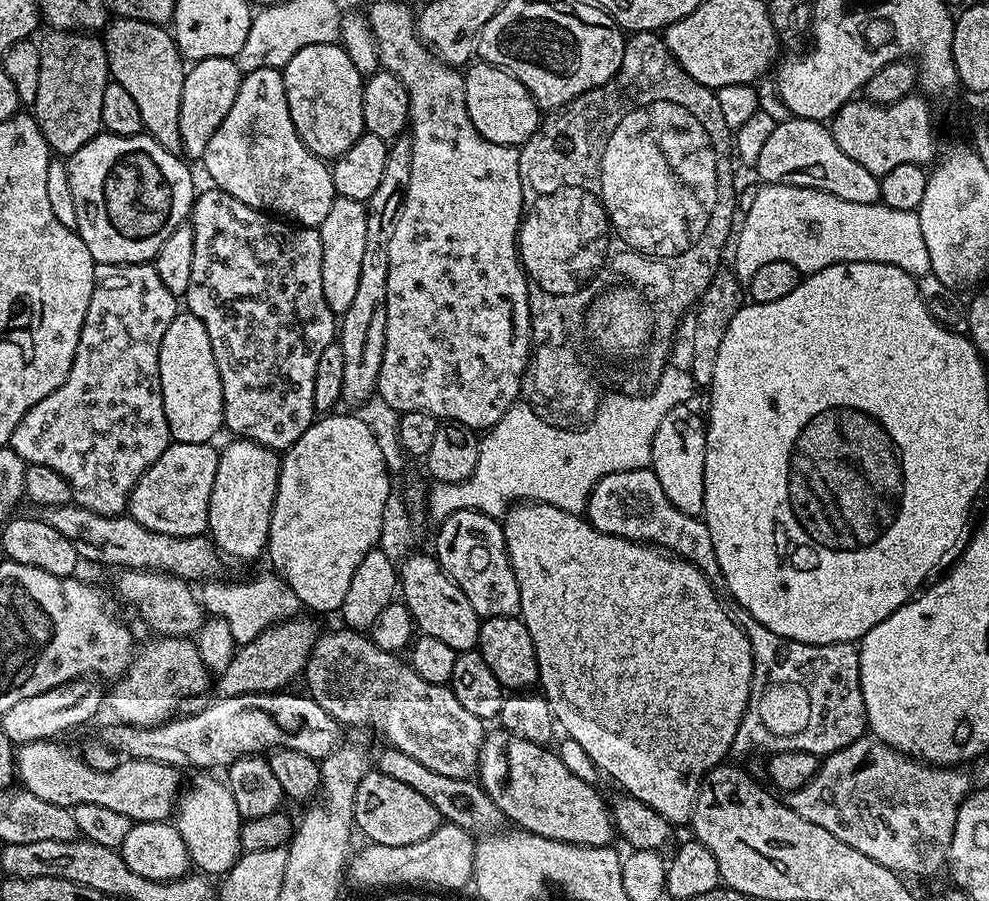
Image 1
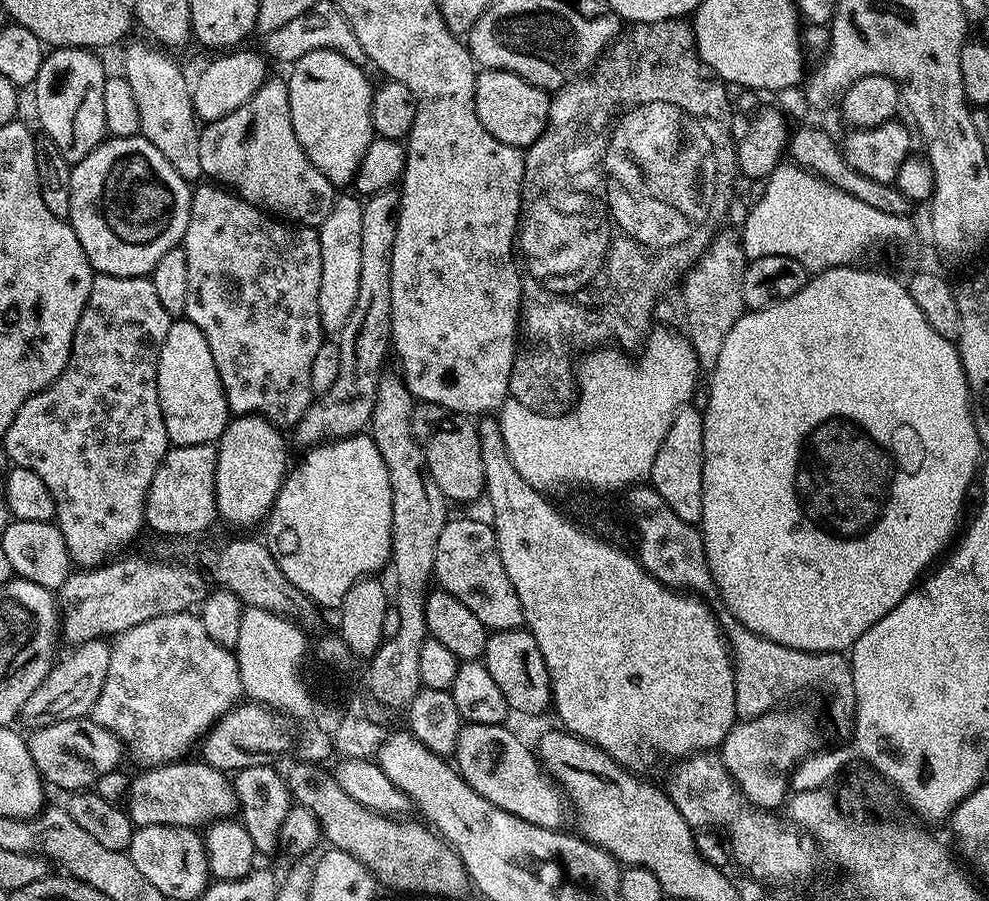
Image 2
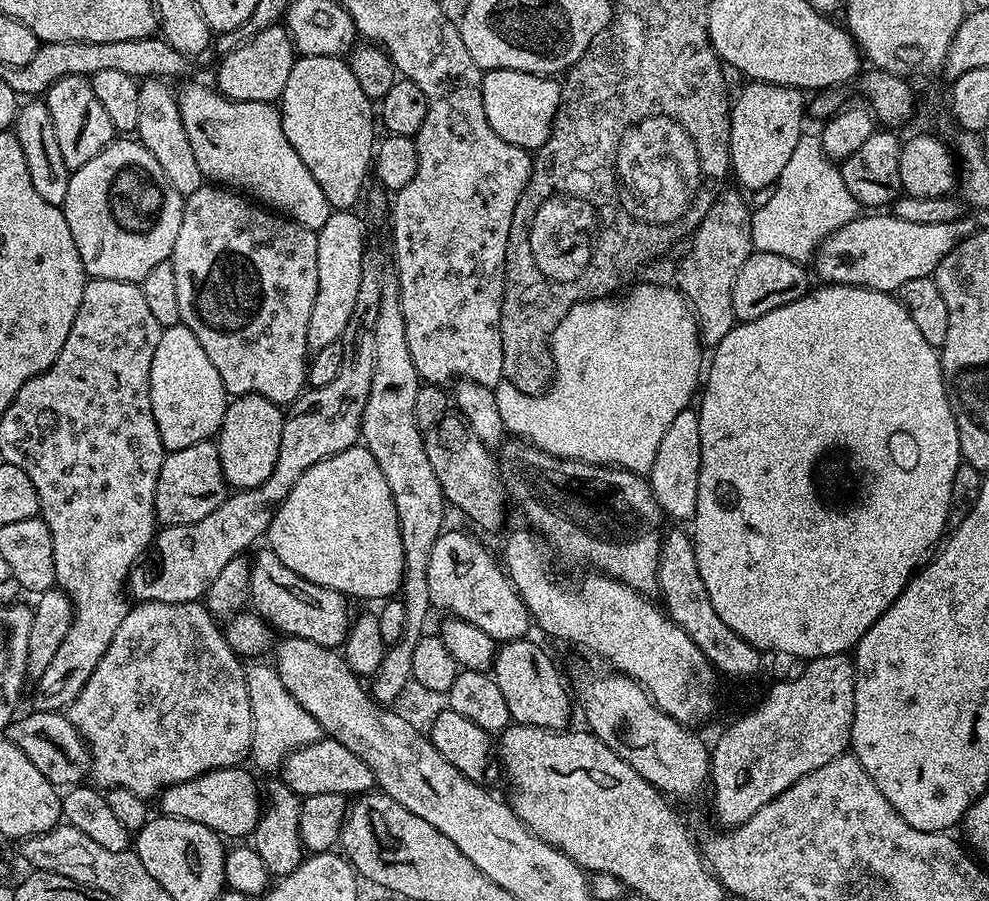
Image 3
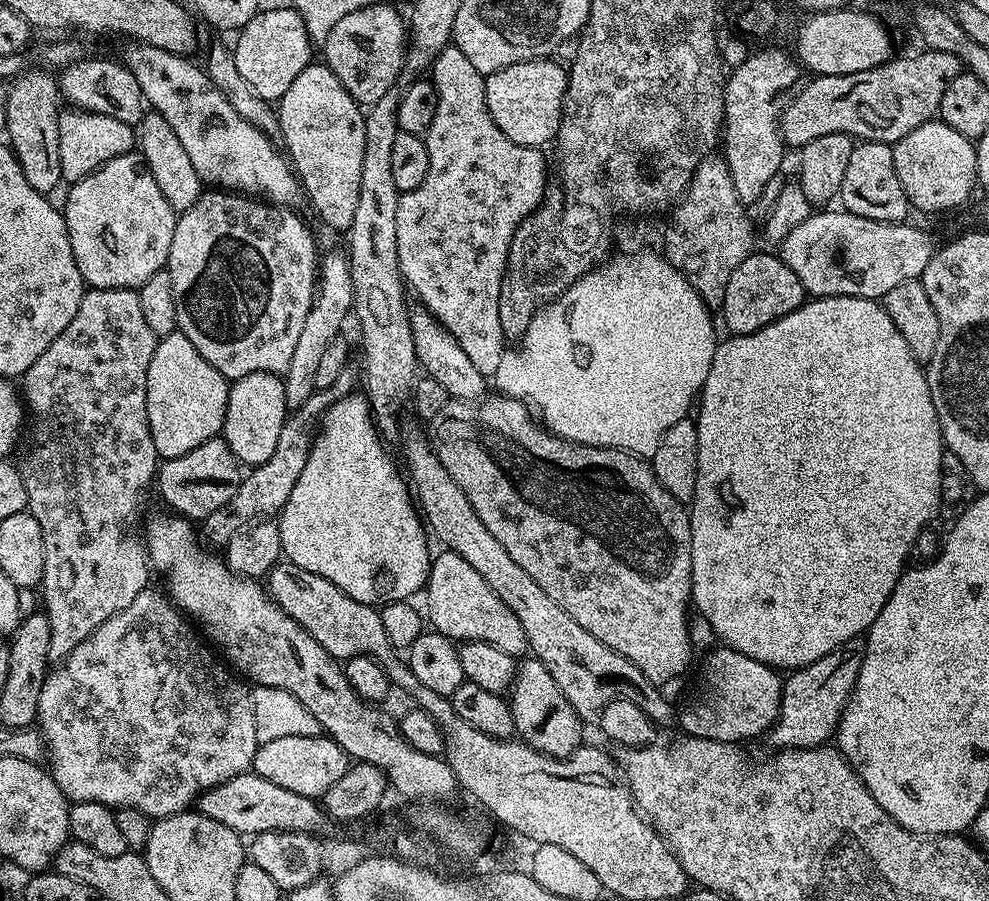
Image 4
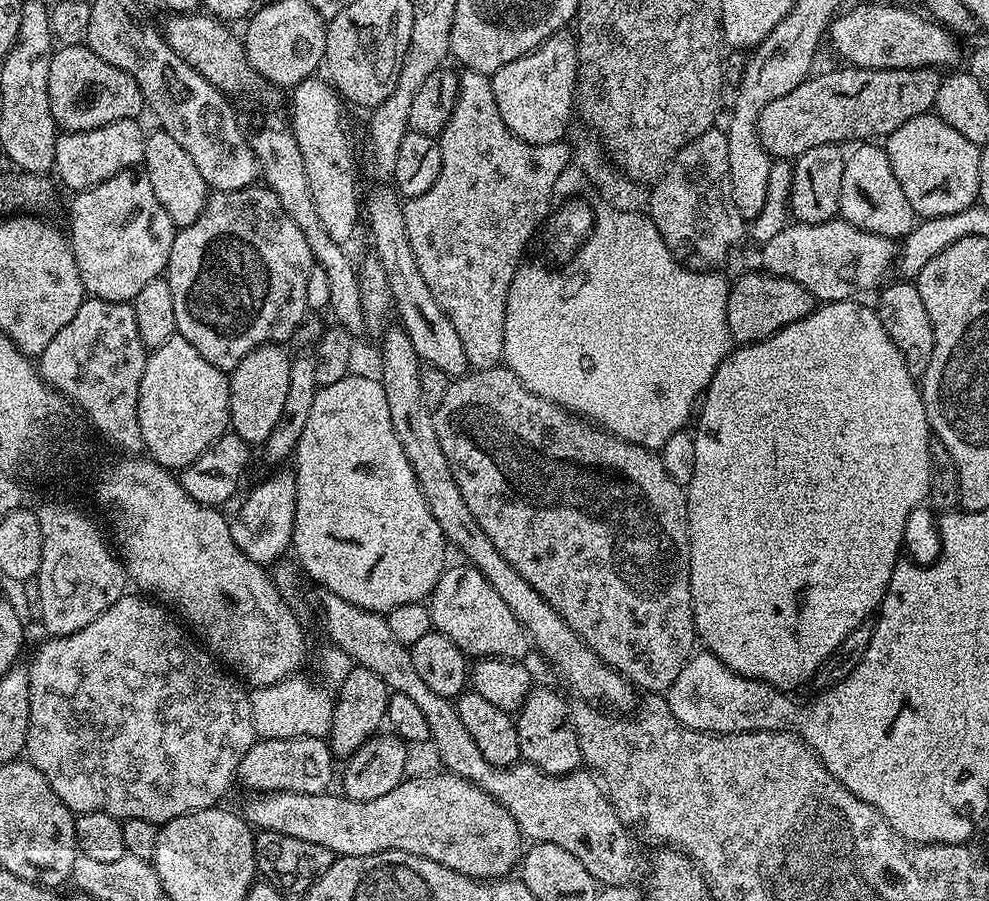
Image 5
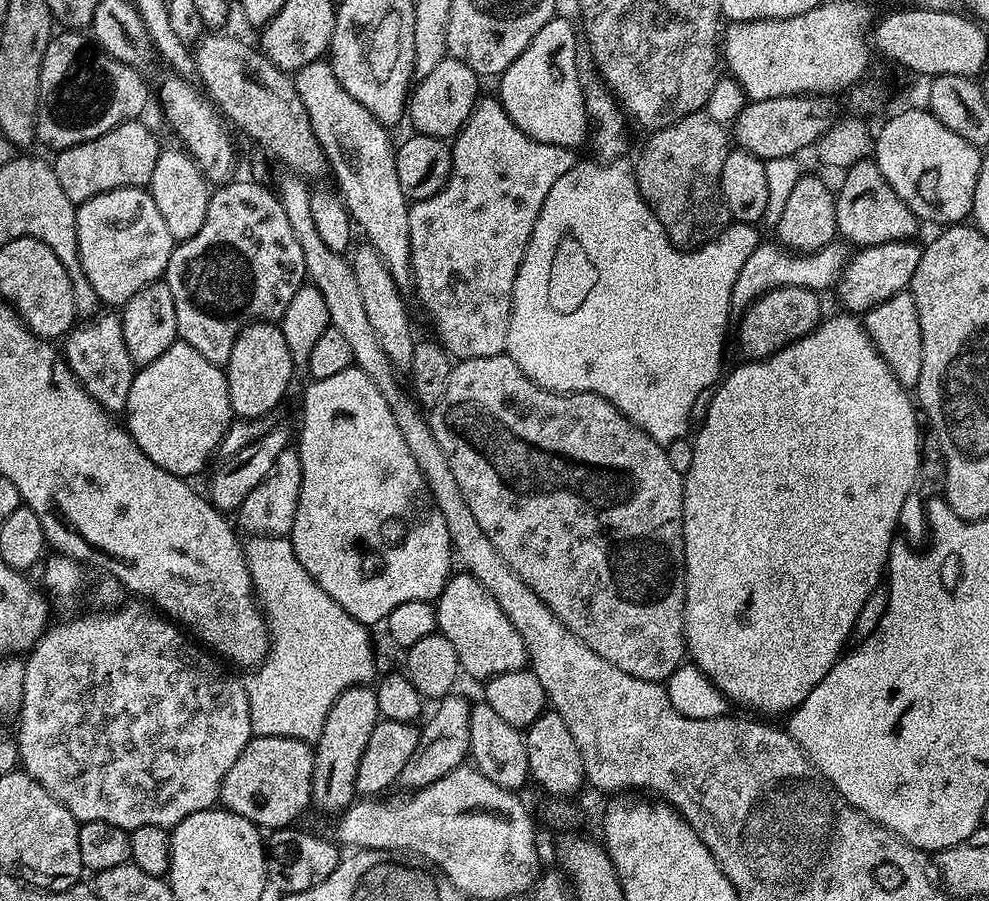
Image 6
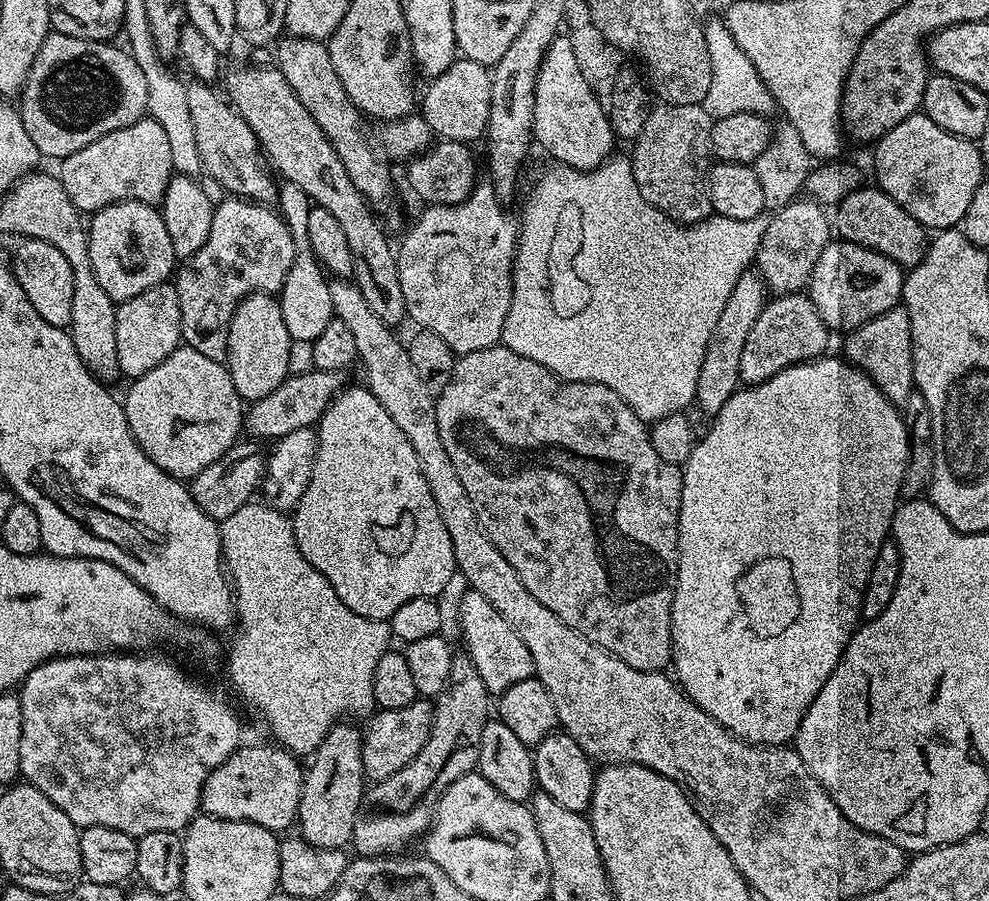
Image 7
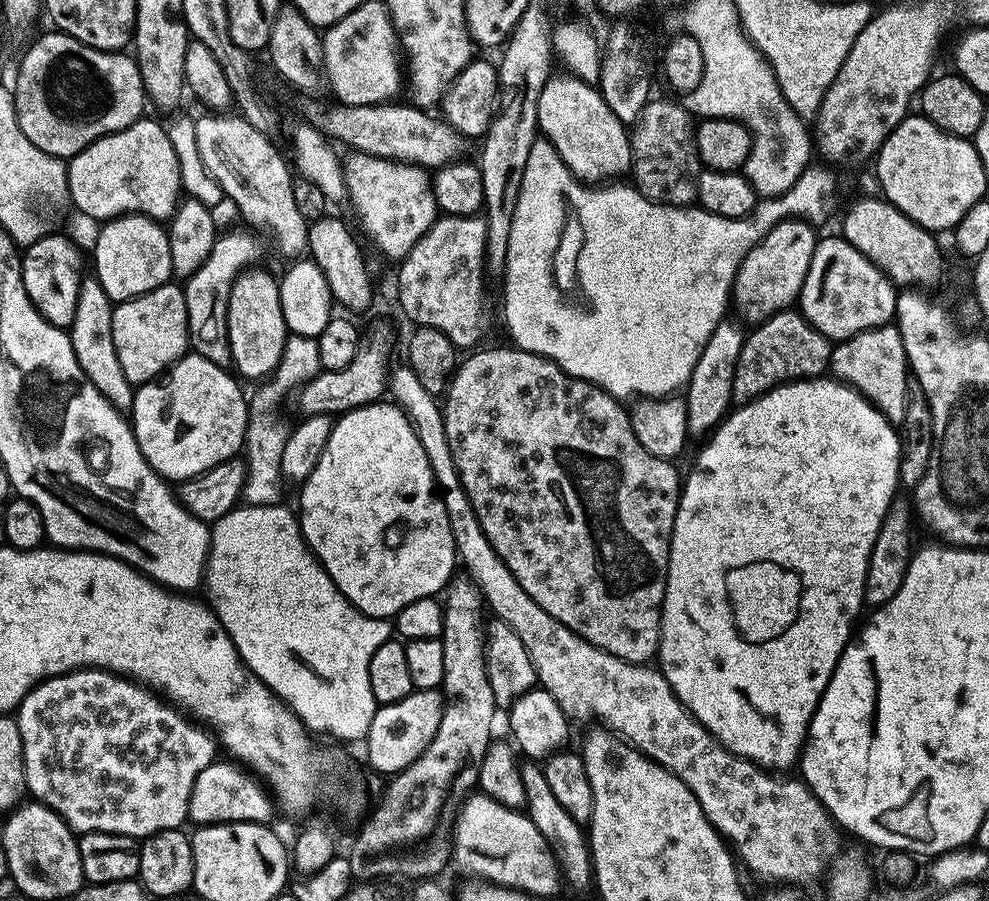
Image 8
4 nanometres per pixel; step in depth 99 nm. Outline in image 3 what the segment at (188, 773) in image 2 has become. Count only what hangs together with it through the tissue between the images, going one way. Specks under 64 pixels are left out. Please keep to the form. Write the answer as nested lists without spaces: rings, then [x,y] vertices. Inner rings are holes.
[[[247,767],[219,768],[203,772],[198,778],[190,778],[186,782],[178,782],[164,789],[158,797],[159,815],[170,818],[186,818],[190,822],[198,822],[210,830],[219,832],[221,837],[251,837],[260,820],[262,800],[260,804],[260,788],[252,781]]]

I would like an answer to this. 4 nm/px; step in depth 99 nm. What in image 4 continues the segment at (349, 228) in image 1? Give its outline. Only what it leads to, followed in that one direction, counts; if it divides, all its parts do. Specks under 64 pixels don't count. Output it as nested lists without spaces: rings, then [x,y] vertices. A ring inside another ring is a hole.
[[[343,251],[323,253],[318,264],[318,279],[316,281],[316,297],[312,300],[310,314],[306,314],[306,323],[290,358],[290,366],[282,374],[284,389],[288,395],[288,407],[295,410],[301,408],[308,398],[318,391],[314,377],[319,366],[322,354],[330,342],[341,335],[343,326],[354,312],[352,299],[354,298],[354,282],[350,278],[350,262]]]

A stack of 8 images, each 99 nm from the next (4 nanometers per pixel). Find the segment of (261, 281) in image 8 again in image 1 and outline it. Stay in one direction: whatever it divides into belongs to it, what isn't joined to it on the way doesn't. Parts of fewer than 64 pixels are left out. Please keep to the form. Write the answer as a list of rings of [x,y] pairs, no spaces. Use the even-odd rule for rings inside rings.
[[[229,439],[225,448],[219,449],[218,470],[214,474],[214,490],[210,490],[208,532],[210,539],[225,557],[236,560],[256,560],[265,555],[270,534],[270,518],[276,501],[281,457],[275,451],[253,440]]]

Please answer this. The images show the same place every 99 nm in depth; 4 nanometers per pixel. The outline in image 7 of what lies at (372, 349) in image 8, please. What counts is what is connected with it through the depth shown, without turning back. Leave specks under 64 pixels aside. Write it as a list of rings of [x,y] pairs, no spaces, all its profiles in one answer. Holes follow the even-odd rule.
[[[315,370],[289,375],[288,379],[283,380],[277,388],[270,390],[266,398],[258,398],[247,405],[243,431],[247,435],[249,432],[252,435],[249,437],[257,441],[264,442],[264,439],[268,439],[269,442],[275,442],[299,428],[319,425],[324,417],[324,411],[332,405],[333,400],[345,387],[344,379],[346,376],[342,372],[317,372]]]

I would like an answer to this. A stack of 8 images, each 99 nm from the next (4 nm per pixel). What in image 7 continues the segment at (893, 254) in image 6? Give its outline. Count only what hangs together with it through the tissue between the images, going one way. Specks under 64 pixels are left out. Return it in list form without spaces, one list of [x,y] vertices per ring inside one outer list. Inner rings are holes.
[[[836,238],[822,250],[822,258],[818,258],[808,279],[806,295],[814,302],[814,310],[827,328],[851,330],[901,303],[905,275],[905,269],[890,258]]]

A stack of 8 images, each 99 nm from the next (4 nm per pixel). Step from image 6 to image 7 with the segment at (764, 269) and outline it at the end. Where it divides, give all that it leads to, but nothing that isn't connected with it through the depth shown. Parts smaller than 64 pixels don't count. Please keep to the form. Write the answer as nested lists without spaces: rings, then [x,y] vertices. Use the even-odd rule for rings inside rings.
[[[747,270],[738,278],[730,298],[726,301],[722,314],[718,314],[718,326],[710,334],[710,342],[706,346],[706,358],[702,358],[702,370],[698,370],[698,390],[695,403],[707,414],[715,414],[741,387],[738,362],[742,359],[742,346],[754,330],[754,322],[758,322],[758,314],[762,314],[766,303],[764,280],[755,271]]]

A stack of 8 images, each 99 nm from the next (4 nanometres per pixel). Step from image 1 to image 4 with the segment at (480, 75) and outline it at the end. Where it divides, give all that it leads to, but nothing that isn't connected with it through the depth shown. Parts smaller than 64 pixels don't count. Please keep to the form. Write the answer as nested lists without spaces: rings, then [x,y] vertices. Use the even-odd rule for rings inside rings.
[[[555,59],[527,60],[514,66],[506,66],[502,70],[492,72],[484,81],[486,106],[502,134],[510,138],[510,142],[518,142],[527,148],[543,149],[544,144],[551,145],[560,130],[560,118],[564,114],[564,95],[568,89],[568,68],[555,64]]]

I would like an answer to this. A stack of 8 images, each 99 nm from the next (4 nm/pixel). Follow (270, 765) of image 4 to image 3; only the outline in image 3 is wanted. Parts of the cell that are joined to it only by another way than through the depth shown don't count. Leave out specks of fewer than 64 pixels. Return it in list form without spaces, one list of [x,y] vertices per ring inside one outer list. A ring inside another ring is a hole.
[[[322,738],[310,746],[302,746],[298,751],[290,753],[284,759],[283,772],[283,787],[301,798],[314,794],[334,794],[335,792],[340,792],[346,798],[355,798],[365,792],[373,791],[376,783],[370,766],[366,766],[366,762],[358,758],[358,754],[346,750],[342,742],[331,738]]]

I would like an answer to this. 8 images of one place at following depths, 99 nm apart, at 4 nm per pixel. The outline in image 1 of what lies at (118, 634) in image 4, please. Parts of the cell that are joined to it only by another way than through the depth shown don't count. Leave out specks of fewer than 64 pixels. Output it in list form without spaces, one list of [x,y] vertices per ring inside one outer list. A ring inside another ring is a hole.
[[[162,636],[152,638],[144,649],[137,651],[132,657],[127,672],[115,681],[113,692],[110,692],[110,708],[121,724],[131,724],[134,728],[155,728],[158,724],[166,724],[181,711],[180,703],[191,696],[200,696],[208,688],[210,673],[204,665],[202,654],[191,639],[183,636]]]

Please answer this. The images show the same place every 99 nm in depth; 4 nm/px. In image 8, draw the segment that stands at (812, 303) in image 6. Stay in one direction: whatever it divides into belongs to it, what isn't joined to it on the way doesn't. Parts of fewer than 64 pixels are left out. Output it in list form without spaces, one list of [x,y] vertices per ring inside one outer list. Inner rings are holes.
[[[799,311],[775,312],[769,320],[755,325],[745,335],[732,379],[733,401],[737,405],[748,404],[785,382],[823,377],[832,363],[832,349],[830,341],[813,328]]]

